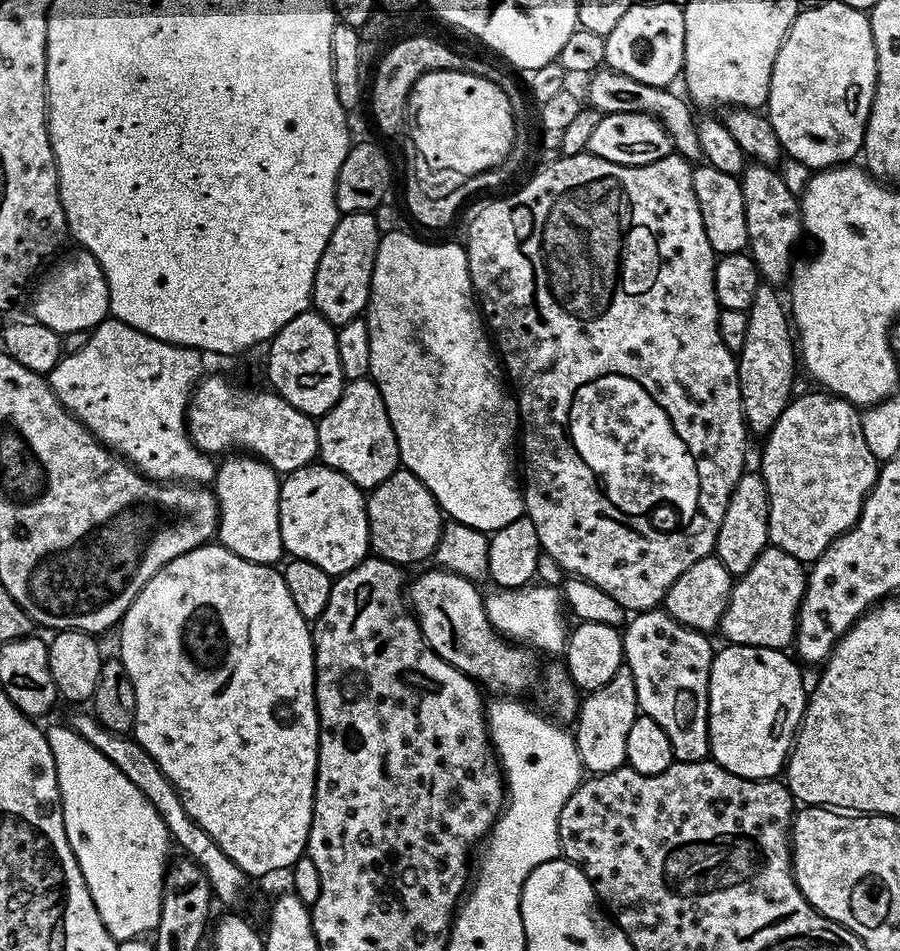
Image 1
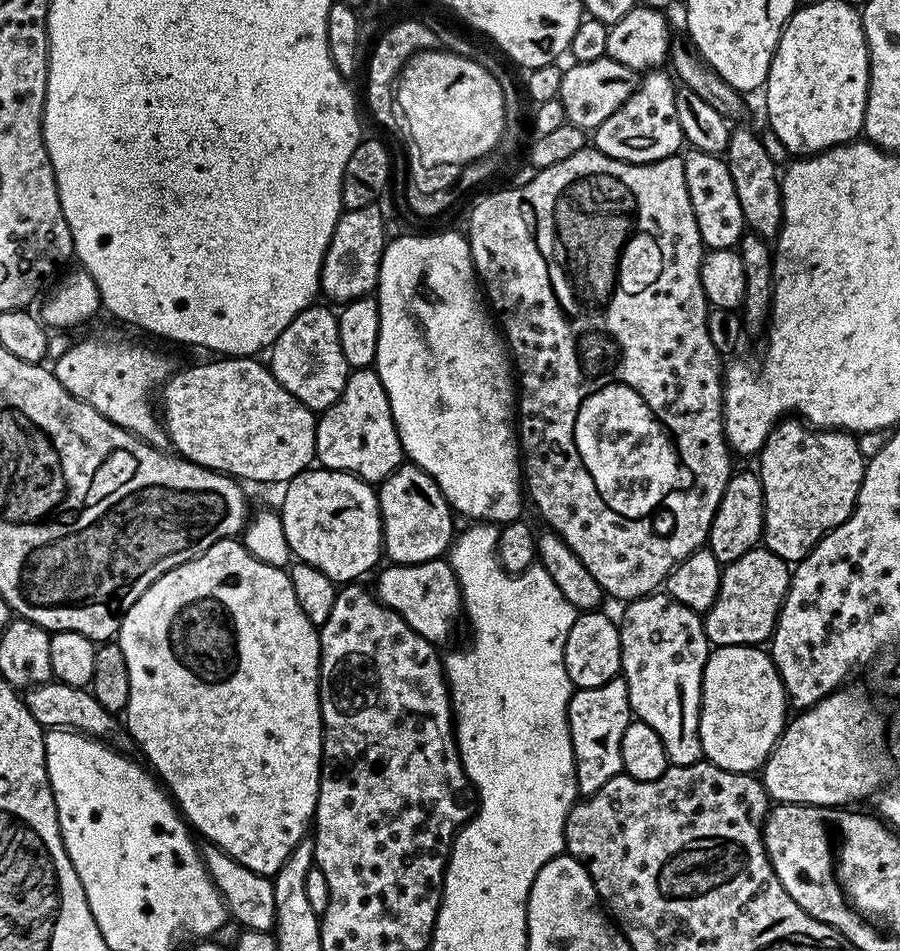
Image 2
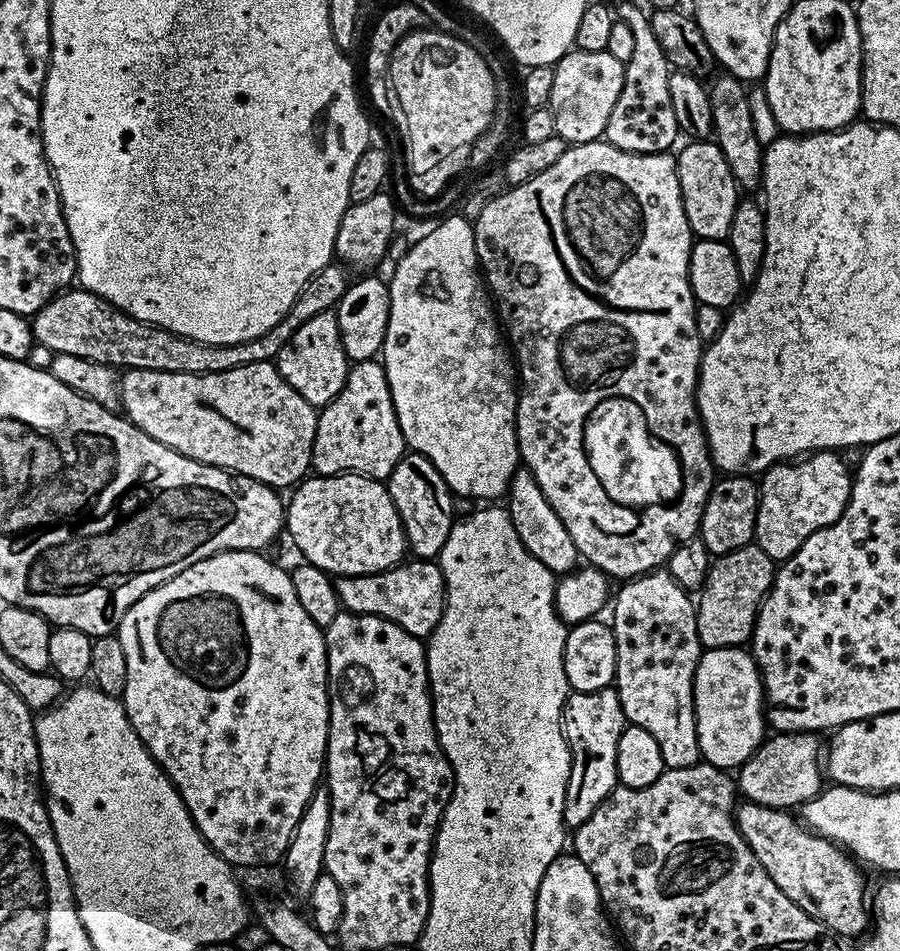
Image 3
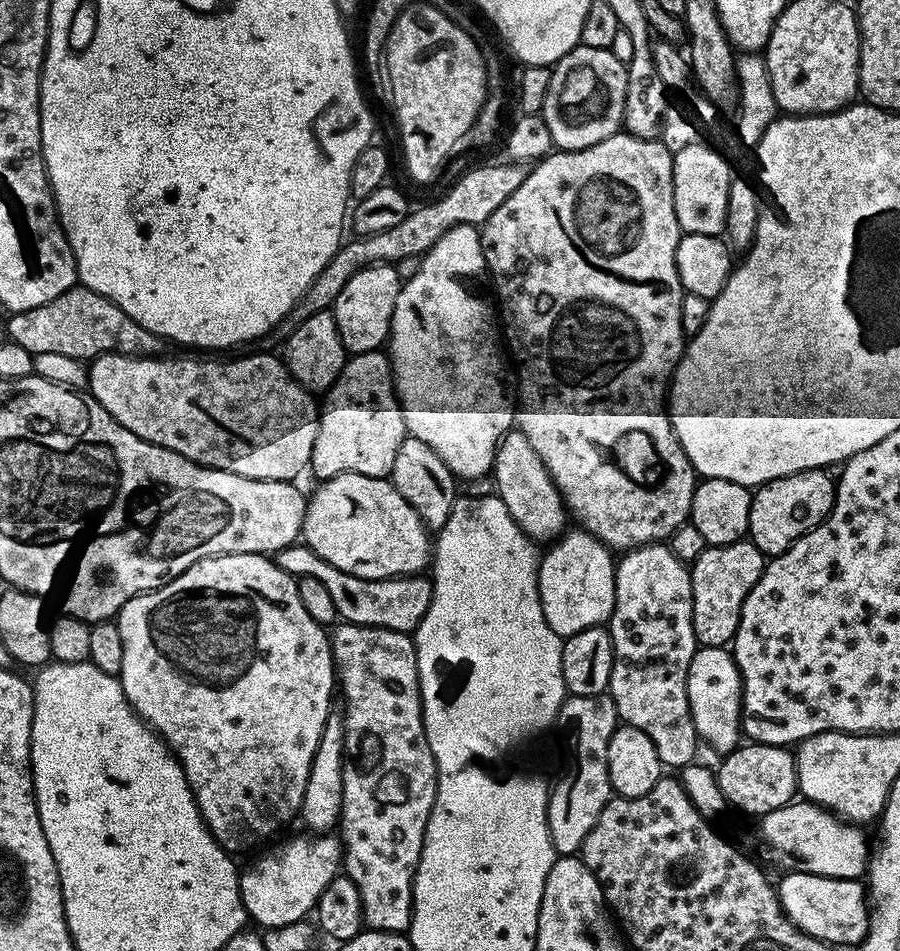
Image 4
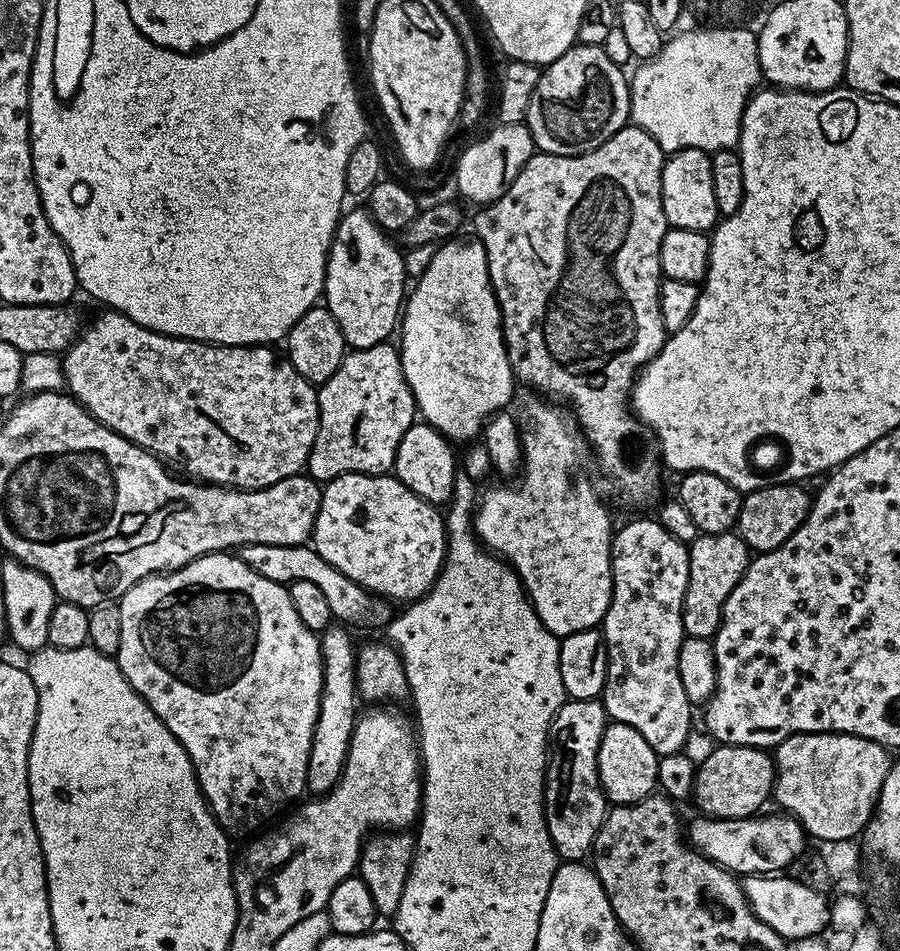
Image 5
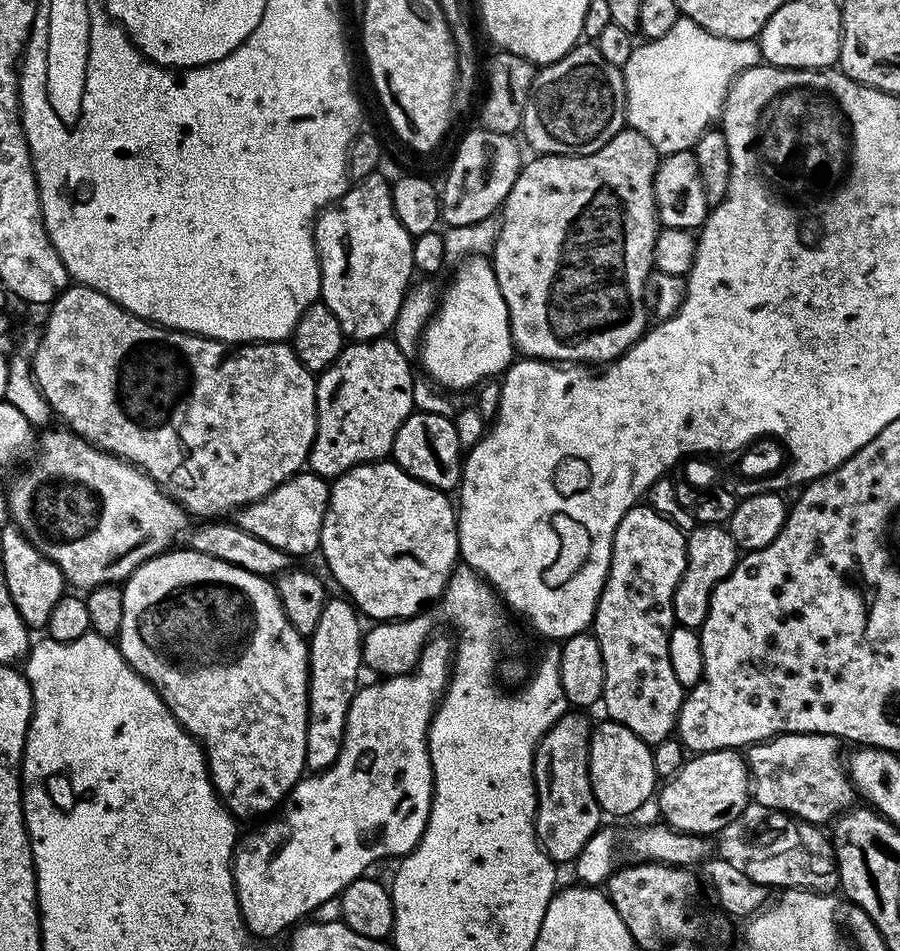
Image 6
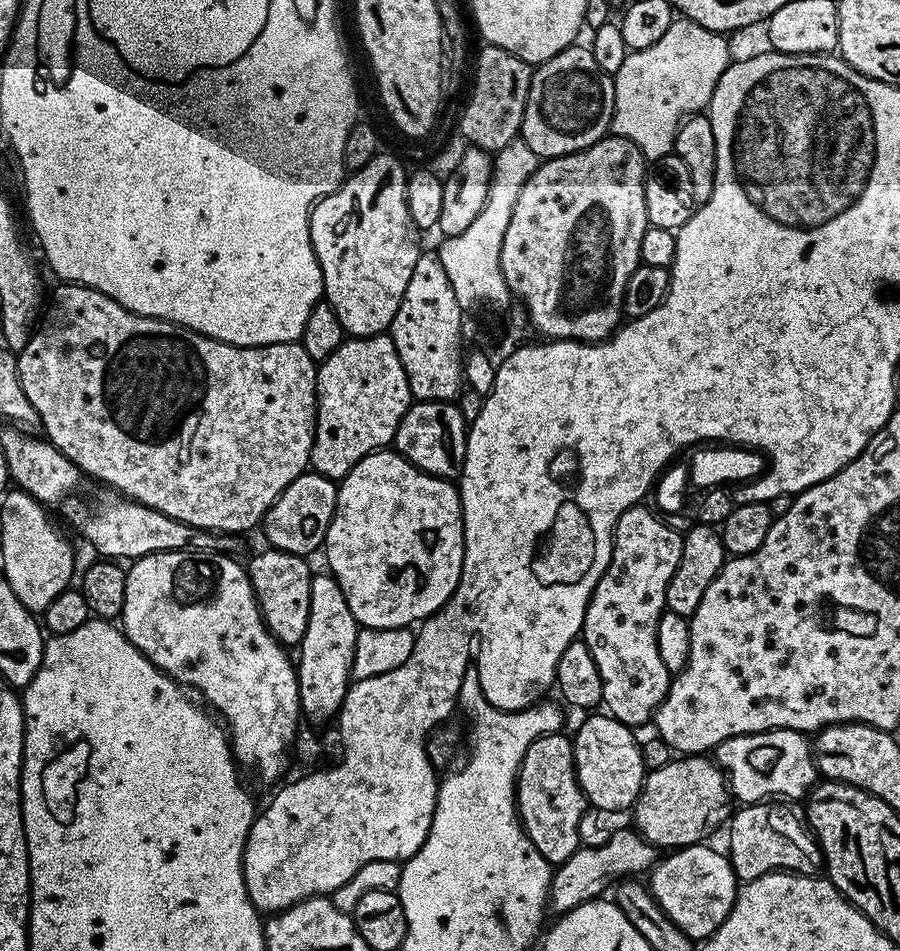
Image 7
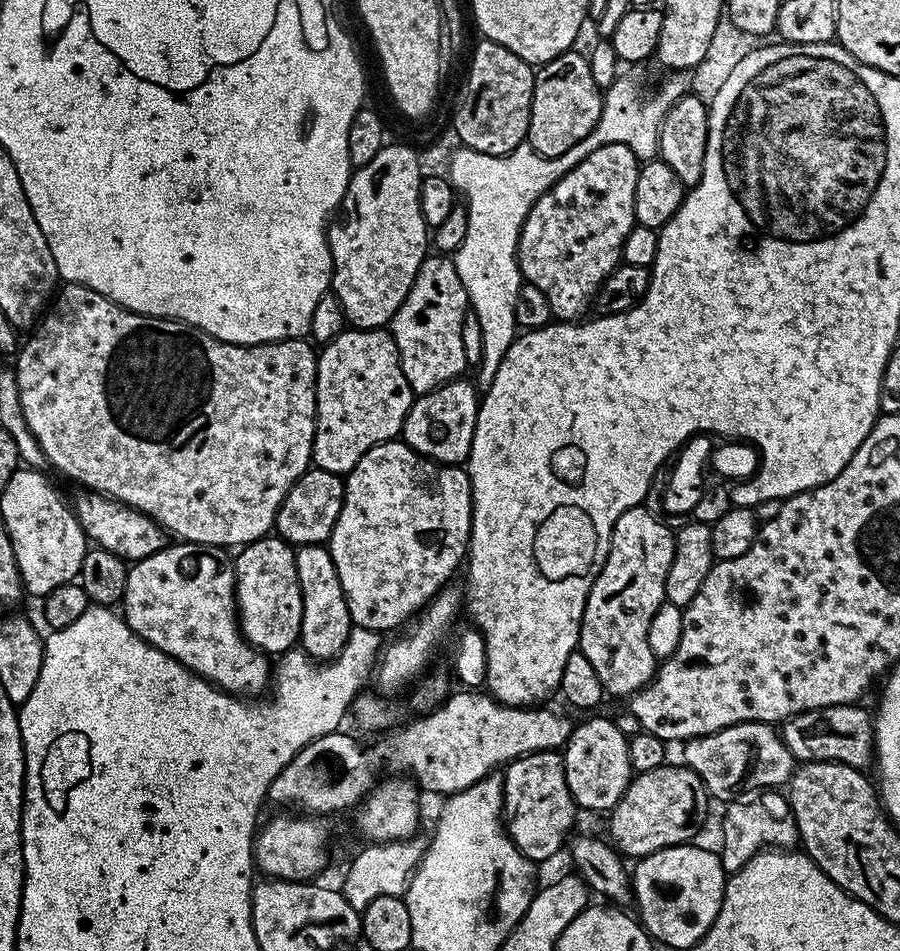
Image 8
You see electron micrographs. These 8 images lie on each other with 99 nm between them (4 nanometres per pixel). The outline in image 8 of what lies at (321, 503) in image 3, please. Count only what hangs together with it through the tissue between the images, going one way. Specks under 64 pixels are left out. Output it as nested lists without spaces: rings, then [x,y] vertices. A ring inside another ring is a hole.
[[[403,439],[388,440],[385,444],[376,444],[358,461],[344,480],[344,501],[338,514],[338,522],[334,526],[332,536],[326,547],[334,558],[334,570],[338,570],[338,582],[342,582],[342,590],[346,598],[346,606],[350,610],[353,625],[358,628],[369,628],[381,634],[387,628],[399,629],[405,622],[411,621],[428,601],[433,600],[440,589],[449,583],[448,580],[456,572],[456,567],[463,565],[468,551],[468,535],[472,529],[472,487],[467,471],[463,467],[450,464],[437,464],[418,454]]]

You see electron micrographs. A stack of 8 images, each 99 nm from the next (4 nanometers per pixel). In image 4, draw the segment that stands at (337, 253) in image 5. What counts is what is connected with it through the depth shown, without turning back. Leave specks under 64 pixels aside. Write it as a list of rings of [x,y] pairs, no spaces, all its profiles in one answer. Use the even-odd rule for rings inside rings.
[[[371,264],[358,270],[358,274],[342,286],[342,294],[338,294],[334,305],[334,315],[338,322],[338,334],[349,353],[375,352],[385,347],[392,331],[394,302],[398,302],[402,283],[402,276],[396,271],[391,264]]]

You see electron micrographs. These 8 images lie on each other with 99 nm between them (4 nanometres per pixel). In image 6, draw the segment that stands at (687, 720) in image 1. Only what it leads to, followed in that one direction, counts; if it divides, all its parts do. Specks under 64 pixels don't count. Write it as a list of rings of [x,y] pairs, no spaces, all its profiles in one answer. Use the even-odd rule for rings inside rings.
[[[647,506],[631,508],[622,518],[622,522],[618,522],[618,526],[616,527],[614,542],[612,543],[612,561],[608,567],[608,577],[604,583],[600,601],[596,604],[596,617],[592,619],[590,625],[591,631],[594,633],[596,641],[598,642],[598,646],[602,650],[602,666],[604,667],[604,695],[602,697],[602,708],[605,708],[605,710],[608,711],[607,715],[611,717],[611,719],[617,720],[619,724],[626,726],[634,734],[638,734],[638,738],[642,738],[649,746],[660,744],[675,733],[676,720],[680,717],[680,707],[682,706],[682,702],[686,695],[686,689],[681,686],[678,682],[678,677],[674,675],[674,666],[670,666],[670,646],[668,645],[668,634],[676,624],[676,615],[672,609],[674,590],[682,578],[685,566],[685,533],[680,532],[678,526],[666,522],[666,518],[662,518],[662,514],[658,514],[652,508]]]

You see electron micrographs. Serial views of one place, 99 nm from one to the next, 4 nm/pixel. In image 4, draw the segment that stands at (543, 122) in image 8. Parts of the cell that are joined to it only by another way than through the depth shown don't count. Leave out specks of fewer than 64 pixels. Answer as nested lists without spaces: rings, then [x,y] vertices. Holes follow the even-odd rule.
[[[571,48],[560,61],[551,65],[551,69],[550,90],[546,90],[539,115],[543,116],[546,130],[550,130],[550,138],[557,149],[577,152],[621,131],[628,69],[614,58],[611,48]]]

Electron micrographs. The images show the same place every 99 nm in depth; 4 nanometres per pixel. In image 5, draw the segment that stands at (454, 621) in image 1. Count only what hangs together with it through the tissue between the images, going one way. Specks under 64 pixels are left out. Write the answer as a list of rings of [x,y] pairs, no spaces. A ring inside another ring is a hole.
[[[307,543],[295,544],[294,546],[274,546],[273,544],[245,544],[239,549],[239,558],[250,566],[262,578],[270,578],[270,582],[278,582],[285,586],[294,582],[314,582],[326,594],[326,602],[330,602],[333,621],[344,626],[357,624],[360,628],[383,629],[394,617],[394,604],[391,600],[385,600],[374,592],[366,591],[358,582],[346,578],[342,570],[330,566],[322,554],[318,554],[315,547]]]

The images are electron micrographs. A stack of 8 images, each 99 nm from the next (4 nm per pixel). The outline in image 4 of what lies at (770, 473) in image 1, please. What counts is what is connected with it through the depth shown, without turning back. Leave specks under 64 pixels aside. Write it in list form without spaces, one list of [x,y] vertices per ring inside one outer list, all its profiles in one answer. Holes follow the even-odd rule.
[[[811,468],[786,478],[771,480],[752,492],[747,539],[758,546],[765,557],[782,555],[797,538],[814,530],[828,517],[836,501],[836,480],[828,477],[828,474],[823,468]]]

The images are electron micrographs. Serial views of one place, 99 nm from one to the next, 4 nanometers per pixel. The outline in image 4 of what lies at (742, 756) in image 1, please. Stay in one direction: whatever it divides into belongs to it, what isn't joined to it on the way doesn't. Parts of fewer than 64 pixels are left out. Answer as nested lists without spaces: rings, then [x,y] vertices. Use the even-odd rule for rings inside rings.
[[[697,647],[688,671],[688,701],[697,737],[719,754],[733,752],[742,740],[744,687],[738,666],[727,647]]]

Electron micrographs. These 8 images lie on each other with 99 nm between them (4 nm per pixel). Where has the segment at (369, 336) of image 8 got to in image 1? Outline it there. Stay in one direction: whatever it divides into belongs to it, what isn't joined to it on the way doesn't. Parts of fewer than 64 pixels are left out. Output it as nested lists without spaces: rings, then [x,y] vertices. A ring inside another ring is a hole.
[[[371,378],[347,381],[344,393],[326,415],[319,417],[316,429],[319,459],[350,478],[361,490],[377,488],[401,467],[398,442],[384,399]]]

